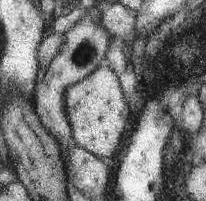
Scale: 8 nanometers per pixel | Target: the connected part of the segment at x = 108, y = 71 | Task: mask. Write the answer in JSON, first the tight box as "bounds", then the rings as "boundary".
{"bounds":[66,66,131,157],"boundary":[[[109,66],[97,68],[91,75],[69,87],[66,93],[66,107],[74,129],[75,141],[99,157],[113,157],[119,143],[123,141],[129,123],[131,109],[127,101],[117,73]]]}

